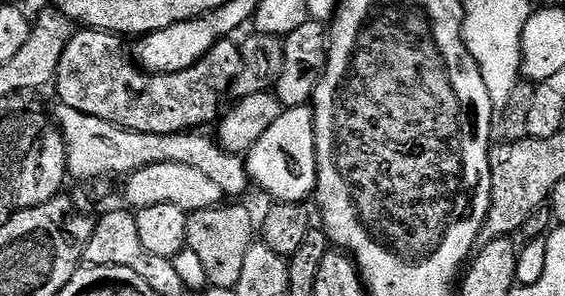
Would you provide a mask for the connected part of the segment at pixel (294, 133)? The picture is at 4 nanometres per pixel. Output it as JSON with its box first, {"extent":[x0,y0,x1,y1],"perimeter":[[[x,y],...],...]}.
{"extent":[245,104,317,204],"perimeter":[[[310,104],[299,105],[295,109],[284,108],[283,114],[253,143],[253,147],[245,154],[247,174],[256,186],[260,185],[272,198],[272,202],[304,204],[315,196],[315,184],[317,183],[317,147],[315,146],[315,114]]]}

